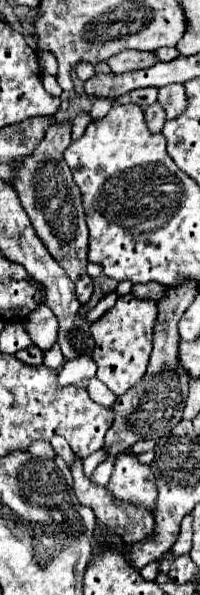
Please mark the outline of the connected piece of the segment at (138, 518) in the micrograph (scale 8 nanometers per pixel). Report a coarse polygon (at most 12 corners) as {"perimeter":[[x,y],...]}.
{"perimeter":[[73,460],[73,490],[127,544],[153,534],[153,514],[115,502]]}

